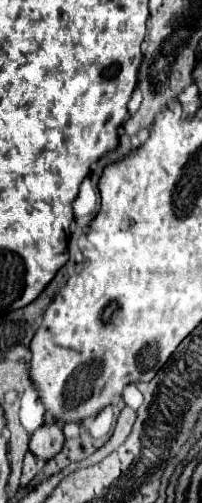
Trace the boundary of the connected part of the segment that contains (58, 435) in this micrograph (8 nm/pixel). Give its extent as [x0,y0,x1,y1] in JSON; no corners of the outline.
[30,419,64,459]

